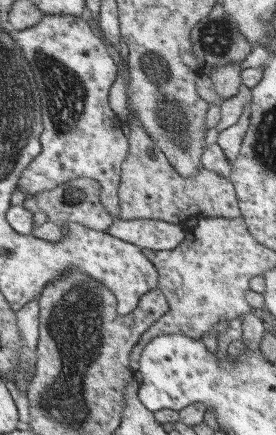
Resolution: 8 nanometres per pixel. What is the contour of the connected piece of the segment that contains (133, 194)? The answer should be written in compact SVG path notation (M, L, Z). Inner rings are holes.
M128 103L127 109L131 131L129 131L129 155L121 163L117 187L119 219L147 218L178 224L192 216L198 219L203 217L231 219L239 216L239 199L236 197L235 187L229 180L203 168L191 176L181 176L144 130L134 111L128 108Z

